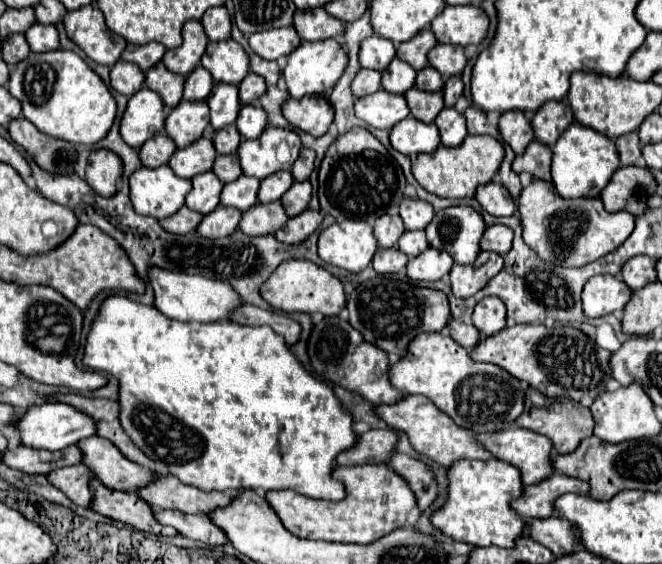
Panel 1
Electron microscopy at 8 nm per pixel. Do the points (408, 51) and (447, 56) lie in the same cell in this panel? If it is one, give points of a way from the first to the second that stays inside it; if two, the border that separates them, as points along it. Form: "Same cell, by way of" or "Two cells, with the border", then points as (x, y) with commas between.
Two cells, with the border (428, 66), (429, 51), (437, 43)

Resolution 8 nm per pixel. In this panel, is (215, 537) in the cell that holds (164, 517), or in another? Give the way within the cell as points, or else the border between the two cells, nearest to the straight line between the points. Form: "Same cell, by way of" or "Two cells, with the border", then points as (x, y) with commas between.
Same cell, by way of (206, 527), (215, 531)

